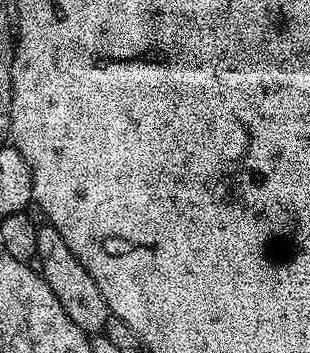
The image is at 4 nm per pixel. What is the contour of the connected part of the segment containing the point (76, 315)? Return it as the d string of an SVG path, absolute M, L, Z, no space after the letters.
M42 224L37 230L36 260L41 261L41 278L47 283L47 287L51 287L51 291L55 291L55 299L63 303L63 311L67 311L71 323L75 323L75 327L79 327L84 333L100 334L111 315L107 299L103 299L103 291L99 291L95 279L91 279L87 267L83 267L83 263L79 263L79 259L71 255L71 247L63 243L63 235L59 235L59 231L55 231L51 224Z

